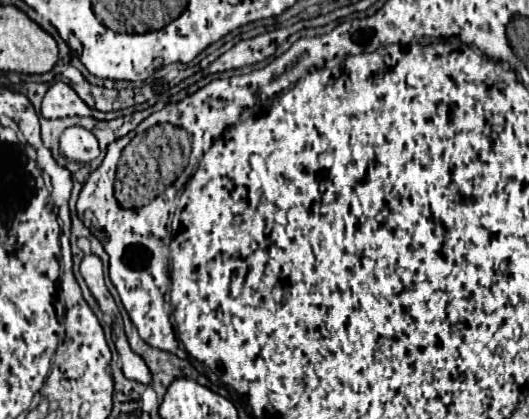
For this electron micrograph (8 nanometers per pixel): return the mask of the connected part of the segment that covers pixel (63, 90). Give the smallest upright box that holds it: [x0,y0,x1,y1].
[41,84,95,120]

